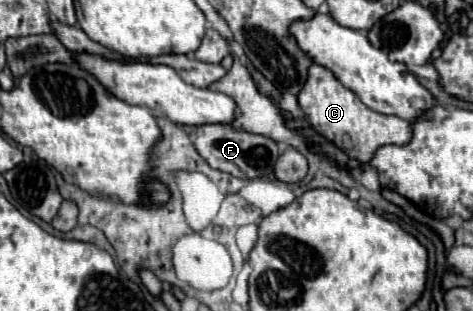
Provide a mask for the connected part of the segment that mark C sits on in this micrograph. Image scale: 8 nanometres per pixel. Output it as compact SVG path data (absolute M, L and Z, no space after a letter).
M311 65L307 71L307 81L303 83L299 95L297 95L301 111L307 115L311 127L329 139L331 143L339 145L349 157L359 159L361 163L367 163L373 153L389 143L405 145L411 139L411 125L405 119L399 119L395 115L383 115L377 111L371 111L361 99L345 89L331 71L327 71L321 65Z

